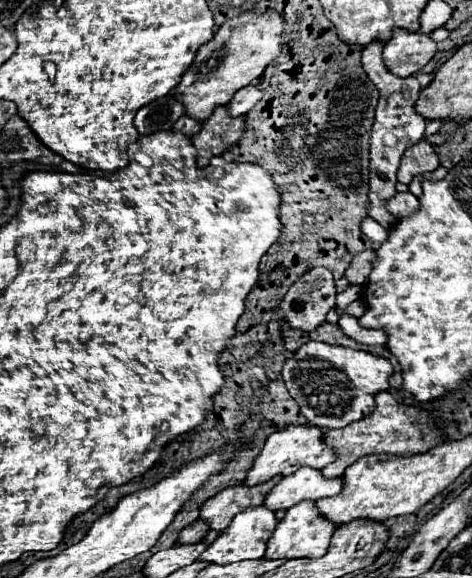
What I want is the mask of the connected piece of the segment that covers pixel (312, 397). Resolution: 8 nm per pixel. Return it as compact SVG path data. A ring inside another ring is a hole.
M323 341L303 343L283 365L283 381L291 397L301 407L301 413L311 425L325 429L349 425L351 421L357 421L361 413L371 413L375 409L375 401L371 403L371 397L389 389L391 373L393 367L385 357Z

